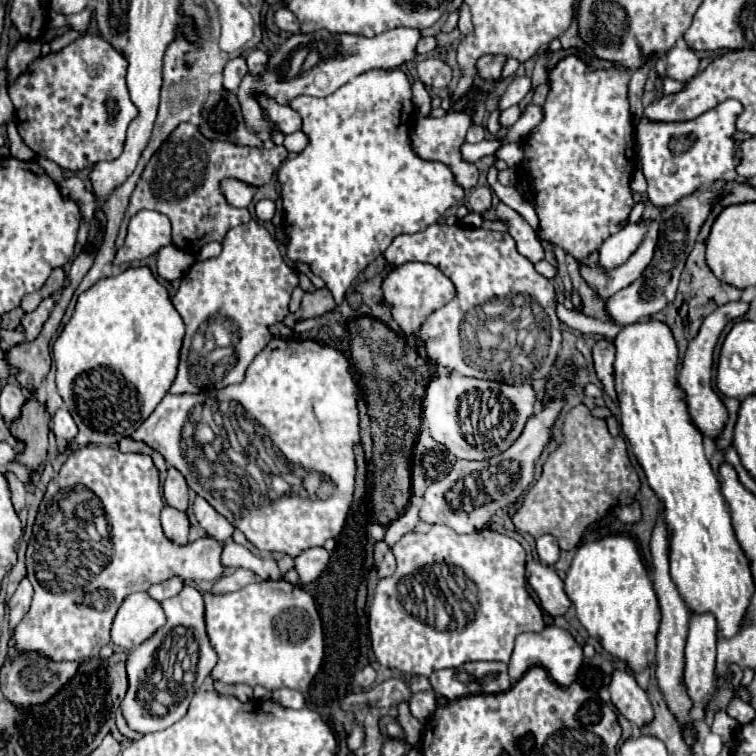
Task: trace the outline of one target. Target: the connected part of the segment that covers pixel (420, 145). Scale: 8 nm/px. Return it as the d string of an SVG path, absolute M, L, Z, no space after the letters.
M454 112L442 118L420 118L414 126L414 130L410 132L410 148L416 152L416 156L420 156L422 160L436 160L436 162L444 162L452 168L456 182L462 188L472 188L478 182L478 170L474 164L464 162L460 158L460 146L464 142L464 136L468 132L472 124L472 112Z

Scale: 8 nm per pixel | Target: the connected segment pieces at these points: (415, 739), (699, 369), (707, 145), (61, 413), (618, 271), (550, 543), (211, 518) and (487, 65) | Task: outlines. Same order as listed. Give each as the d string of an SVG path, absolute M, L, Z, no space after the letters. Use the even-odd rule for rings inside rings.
M402 704L400 706L400 714L398 714L398 722L406 732L406 742L414 748L418 748L422 744L422 724L408 712L408 706Z
M728 302L720 308L716 308L700 326L700 332L694 340L690 340L688 344L688 350L686 350L686 356L684 356L684 362L682 362L682 368L678 372L678 382L680 386L684 388L686 392L686 404L688 404L688 412L694 420L694 424L700 428L702 434L710 436L710 438L718 438L720 430L724 428L726 420L728 420L728 412L726 412L726 406L722 404L722 400L718 398L718 394L712 390L712 362L714 362L714 348L716 348L716 342L722 334L722 330L726 328L726 324L730 320L738 320L738 318L744 318L746 312L750 310L750 304L748 302Z
M724 100L722 104L714 106L712 110L704 112L702 116L690 120L690 122L678 122L678 124L656 124L650 120L638 122L638 140L640 140L640 162L642 172L646 176L648 188L646 188L646 200L652 206L672 206L676 200L690 196L702 186L714 184L718 180L730 182L736 180L736 142L732 140L736 118L742 112L742 104L738 100ZM678 136L692 136L694 144L674 154L670 150L670 140Z
M58 408L52 416L52 432L56 438L62 438L66 442L74 440L74 436L78 434L78 426L66 408Z
M650 222L646 236L642 240L642 244L638 246L638 250L620 266L616 268L602 268L602 266L588 266L588 260L578 262L578 270L580 276L584 278L584 282L596 292L596 296L600 298L600 304L604 306L608 298L612 298L618 290L630 286L634 280L638 280L644 272L644 268L650 264L654 248L656 248L656 236L658 236L658 224Z
M546 534L546 536L540 536L536 540L536 550L538 550L538 556L540 556L540 562L552 566L558 562L560 558L560 548L558 548L558 542L554 536Z
M196 496L194 504L192 504L192 512L194 512L198 524L200 524L214 540L224 542L226 538L232 536L234 526L232 526L224 516L220 516L204 498Z
M482 56L476 60L476 70L482 80L496 80L501 76L506 60L500 60L500 56Z

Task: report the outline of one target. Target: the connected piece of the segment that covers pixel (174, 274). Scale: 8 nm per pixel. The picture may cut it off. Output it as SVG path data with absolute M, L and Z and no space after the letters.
M166 246L160 248L158 252L158 276L166 282L182 278L192 264L194 264L194 256L176 246Z

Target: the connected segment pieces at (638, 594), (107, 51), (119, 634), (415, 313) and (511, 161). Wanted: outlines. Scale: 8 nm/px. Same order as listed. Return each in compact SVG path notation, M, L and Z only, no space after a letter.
M608 534L600 540L582 544L572 558L564 584L578 620L592 638L600 640L608 654L624 660L634 672L644 670L654 660L660 606L634 538L626 534Z
M96 34L84 36L84 40L74 40L58 54L48 54L36 58L28 70L8 88L8 94L14 102L16 124L24 144L34 150L38 156L44 156L56 162L66 170L80 170L102 160L114 160L124 148L124 136L128 124L136 118L136 106L128 96L128 86L124 72L128 62L114 48L108 48L104 40Z
M146 592L128 594L112 622L112 642L124 650L132 650L162 628L164 620L164 610Z
M410 262L410 264L404 264L404 266L388 272L388 276L382 282L382 292L384 292L386 302L392 304L392 316L402 326L406 338L416 340L414 332L426 320L428 312L432 312L432 310L444 306L448 300L452 300L452 296L456 294L456 288L436 266L422 264L422 262Z
M508 144L500 152L496 152L496 156L500 160L504 160L510 168L518 168L524 158L524 148L522 148L522 144L520 144L520 148L518 148L518 144Z

